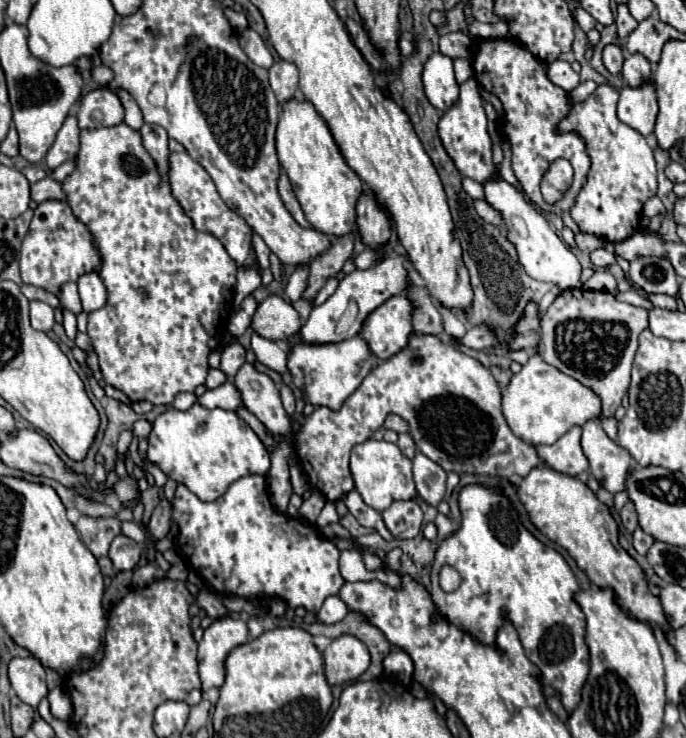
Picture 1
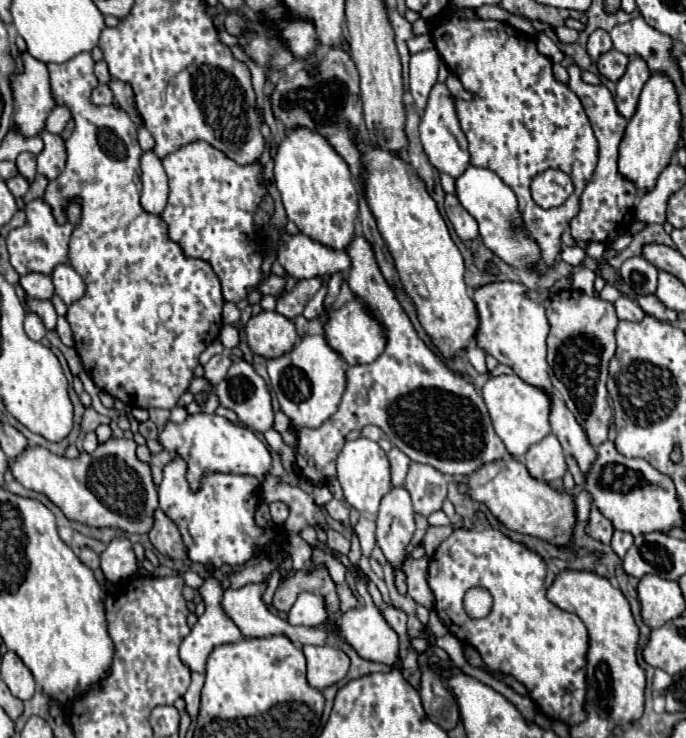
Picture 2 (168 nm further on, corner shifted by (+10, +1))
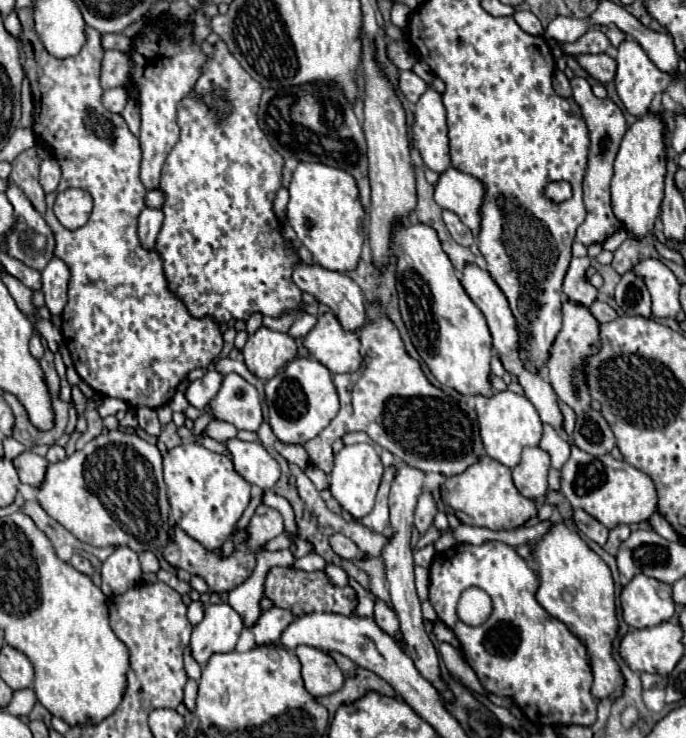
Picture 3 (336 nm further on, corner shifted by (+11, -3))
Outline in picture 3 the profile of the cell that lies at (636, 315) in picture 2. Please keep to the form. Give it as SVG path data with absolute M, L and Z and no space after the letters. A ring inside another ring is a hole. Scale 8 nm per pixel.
M594 301L588 309L590 309L592 317L594 317L598 323L608 323L608 321L614 321L614 319L618 317L616 311L614 311L610 305L602 303L602 301Z

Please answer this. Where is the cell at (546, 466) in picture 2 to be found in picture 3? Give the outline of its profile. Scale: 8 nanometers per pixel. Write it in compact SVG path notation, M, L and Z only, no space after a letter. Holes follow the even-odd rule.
M540 447L524 449L520 463L512 469L512 481L516 489L528 499L538 499L546 495L548 467L550 467L550 457L546 451L542 451Z

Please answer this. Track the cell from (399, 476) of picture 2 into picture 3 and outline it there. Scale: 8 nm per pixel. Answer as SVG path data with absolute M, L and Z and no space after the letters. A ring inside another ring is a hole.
M388 467L382 475L382 483L380 483L380 489L378 489L378 495L376 495L376 505L372 509L372 513L368 513L366 517L362 519L354 519L350 513L342 513L342 517L346 521L358 521L360 525L368 527L372 533L382 533L386 527L388 527L388 491L390 491L390 485L392 485L392 479L396 475L396 469L394 467Z

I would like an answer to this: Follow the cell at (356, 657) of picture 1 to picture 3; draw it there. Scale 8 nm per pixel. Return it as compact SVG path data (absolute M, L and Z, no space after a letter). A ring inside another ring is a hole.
M300 645L296 647L296 655L302 663L302 679L310 695L314 697L330 695L330 693L336 693L344 685L346 677L328 653L316 647Z

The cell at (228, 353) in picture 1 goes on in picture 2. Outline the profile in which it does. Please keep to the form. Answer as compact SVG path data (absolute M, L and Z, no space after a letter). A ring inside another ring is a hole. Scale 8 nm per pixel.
M221 353L221 355L211 357L209 363L205 365L205 377L209 379L209 383L211 383L211 385L217 385L217 383L225 377L227 369L231 367L231 363L233 363L233 361L229 359L227 353Z

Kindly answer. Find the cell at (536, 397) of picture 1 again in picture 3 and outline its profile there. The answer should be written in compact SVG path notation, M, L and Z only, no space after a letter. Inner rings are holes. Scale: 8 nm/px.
M500 391L494 397L476 397L476 415L484 451L490 459L500 461L506 467L516 467L520 463L520 453L528 445L538 445L542 437L542 421L534 409L534 405L512 391Z

